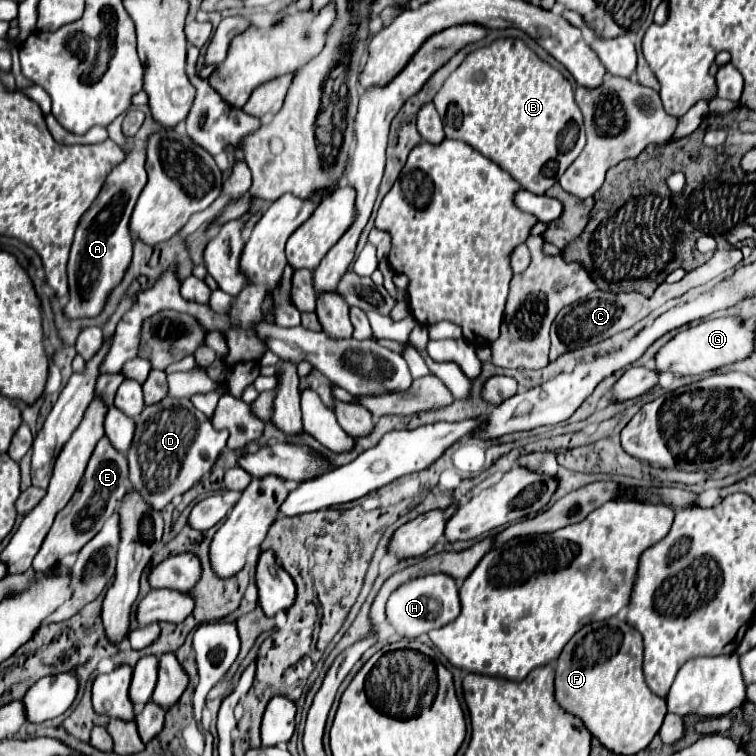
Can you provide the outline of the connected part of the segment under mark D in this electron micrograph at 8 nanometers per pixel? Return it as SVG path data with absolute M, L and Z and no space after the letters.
M166 397L158 405L144 407L136 419L136 435L128 453L132 491L140 493L154 511L162 511L176 495L192 489L212 471L226 439L228 433L216 431L188 399Z

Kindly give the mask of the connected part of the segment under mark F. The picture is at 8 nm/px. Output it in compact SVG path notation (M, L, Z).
M612 617L582 627L564 647L556 665L556 699L580 717L612 753L636 755L658 735L666 717L666 699L650 691L642 673L644 641L626 621Z

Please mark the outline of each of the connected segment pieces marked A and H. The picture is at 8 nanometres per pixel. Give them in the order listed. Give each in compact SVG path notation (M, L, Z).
M130 149L126 153L124 163L120 163L106 179L100 195L92 203L92 207L82 215L72 251L68 261L68 283L70 283L70 301L64 307L64 313L70 319L76 317L94 317L100 313L108 291L120 283L124 271L132 259L132 235L130 235L130 215L134 211L136 199L146 185L146 169L144 169L144 153Z
M436 573L436 575L422 575L416 579L410 579L400 585L400 589L392 591L388 603L386 603L386 619L396 629L400 637L416 639L422 633L428 633L432 629L440 629L448 625L450 621L460 615L460 599L458 599L458 587L456 581L450 575Z

